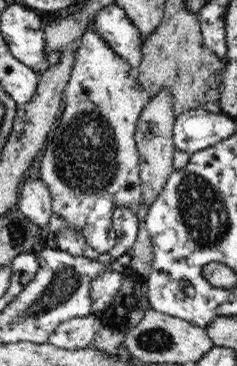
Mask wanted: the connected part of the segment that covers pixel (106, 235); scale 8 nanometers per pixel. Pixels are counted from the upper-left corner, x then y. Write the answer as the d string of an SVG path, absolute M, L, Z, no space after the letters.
M88 26L77 41L73 70L64 91L64 111L40 159L40 179L52 196L53 215L79 231L89 247L104 253L115 245L112 215L116 207L137 211L143 203L134 131L144 105L130 64L93 27Z

